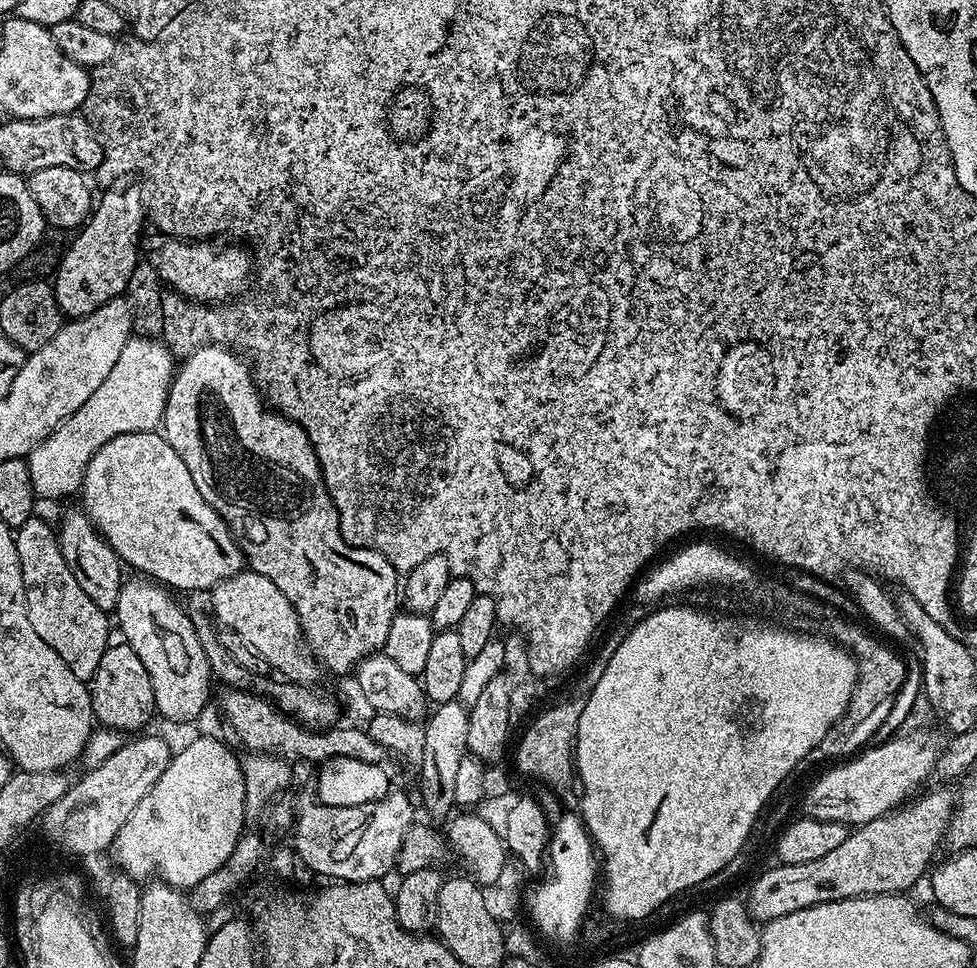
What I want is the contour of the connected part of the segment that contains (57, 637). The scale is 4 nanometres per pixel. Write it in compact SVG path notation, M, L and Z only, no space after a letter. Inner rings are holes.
M34 514L29 520L22 522L20 528L15 529L14 535L18 562L22 566L22 582L26 590L26 610L35 632L41 636L42 642L46 642L46 646L50 646L50 650L54 650L54 654L58 654L58 658L62 658L62 662L66 662L66 666L70 666L70 670L74 670L79 680L91 681L92 675L98 670L98 662L102 662L102 654L110 643L109 613L98 610L98 606L94 606L94 601L85 594L82 586L78 586L78 578L74 578L66 558L62 558L60 541L53 525L51 528L46 521L39 520L39 515Z

